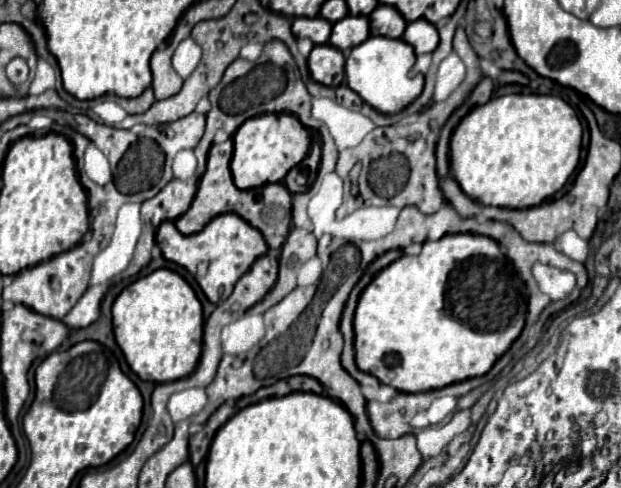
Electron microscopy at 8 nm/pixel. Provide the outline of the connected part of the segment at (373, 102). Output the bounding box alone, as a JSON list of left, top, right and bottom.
[346,37,424,115]

